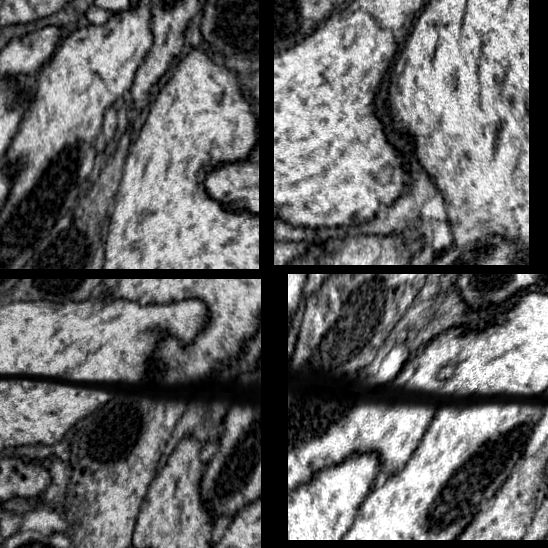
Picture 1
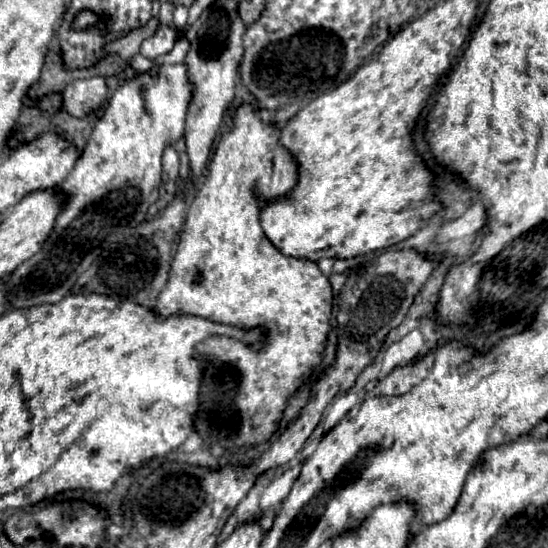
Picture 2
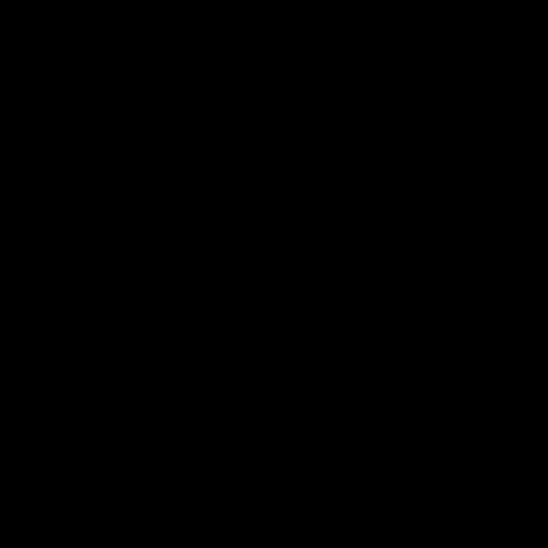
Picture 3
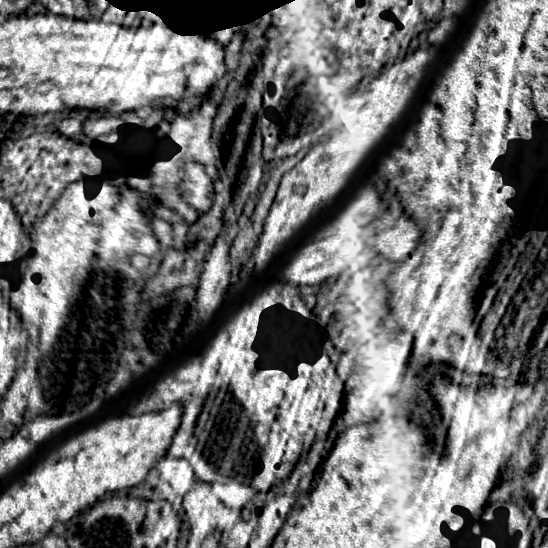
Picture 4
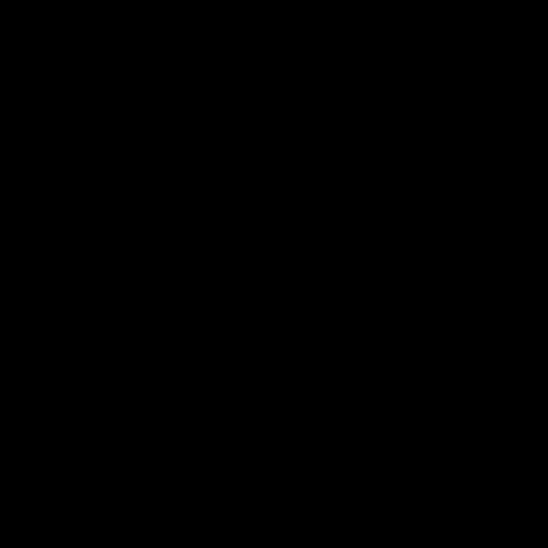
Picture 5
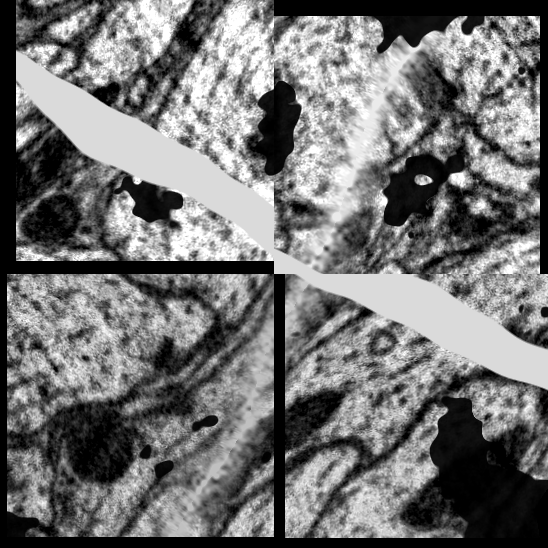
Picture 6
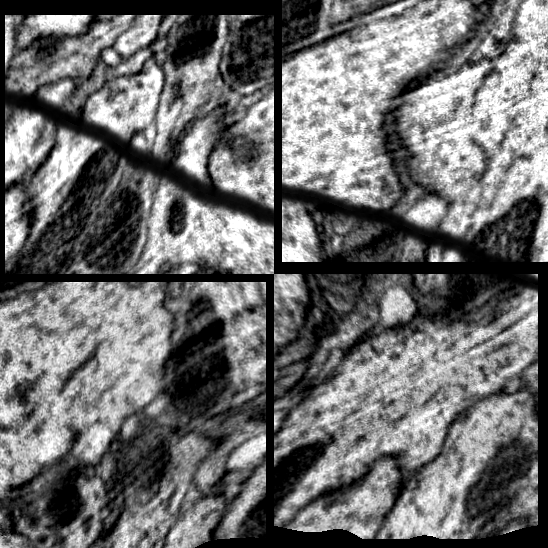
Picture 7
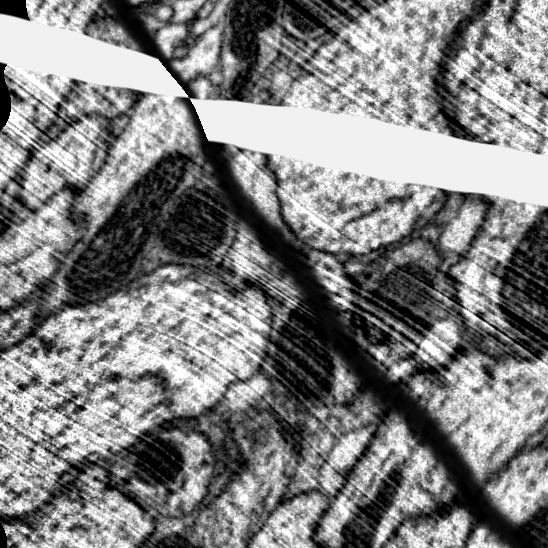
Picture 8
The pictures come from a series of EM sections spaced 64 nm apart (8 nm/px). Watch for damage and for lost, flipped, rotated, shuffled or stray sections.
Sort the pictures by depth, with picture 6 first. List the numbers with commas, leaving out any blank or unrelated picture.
6, 1, 2, 7, 8, 4

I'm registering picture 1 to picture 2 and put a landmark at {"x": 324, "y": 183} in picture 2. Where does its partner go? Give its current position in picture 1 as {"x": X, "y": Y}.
{"x": 278, "y": 140}

